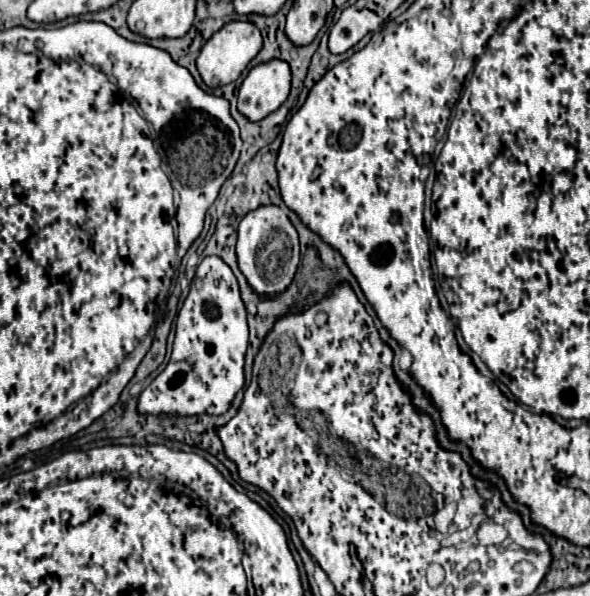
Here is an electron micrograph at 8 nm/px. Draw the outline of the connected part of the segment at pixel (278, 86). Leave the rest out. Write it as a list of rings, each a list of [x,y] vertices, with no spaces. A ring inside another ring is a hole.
[[[273,58],[253,66],[239,90],[239,112],[245,114],[251,122],[265,118],[275,112],[289,96],[291,88],[291,66]]]

